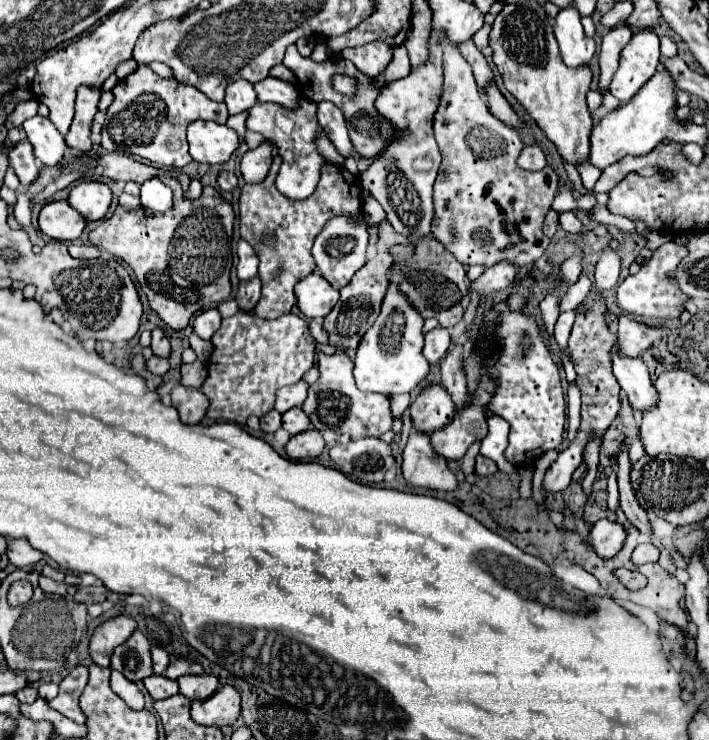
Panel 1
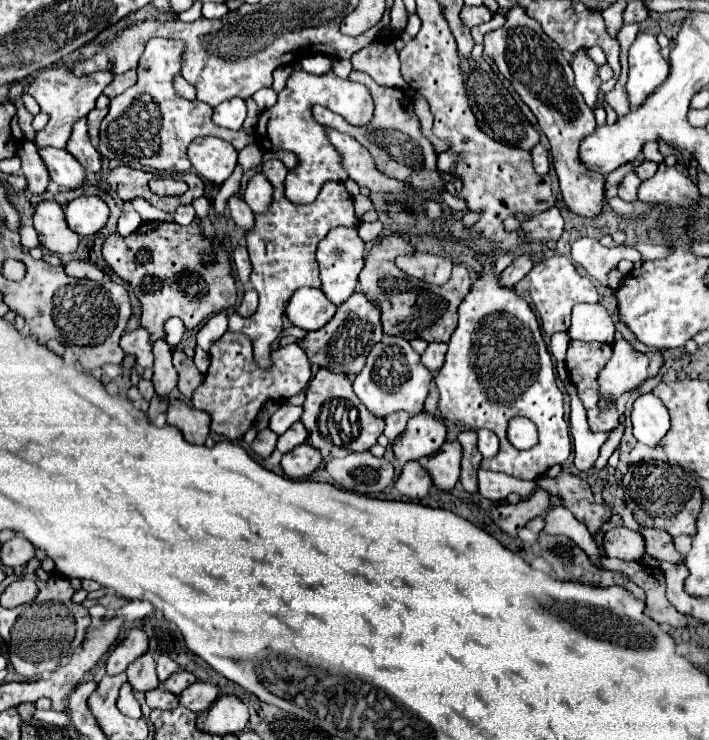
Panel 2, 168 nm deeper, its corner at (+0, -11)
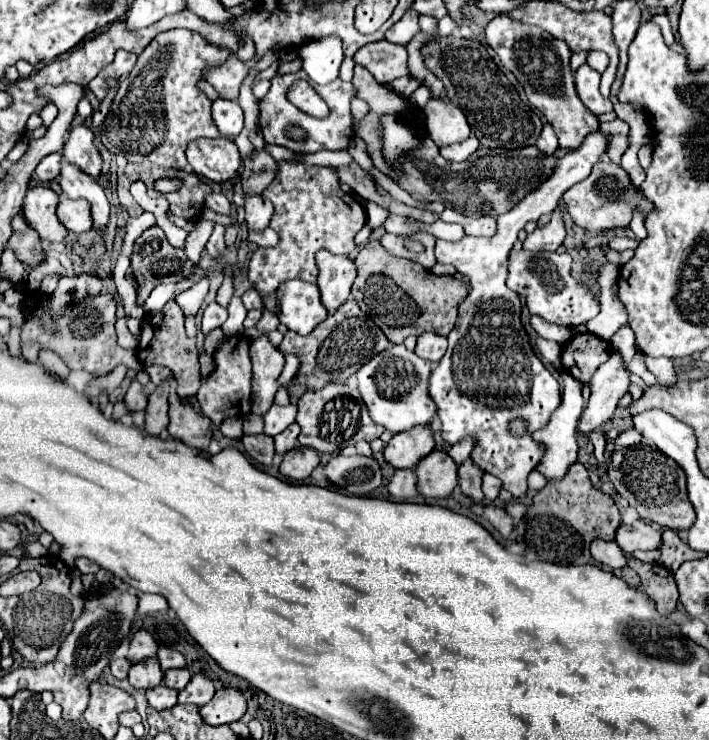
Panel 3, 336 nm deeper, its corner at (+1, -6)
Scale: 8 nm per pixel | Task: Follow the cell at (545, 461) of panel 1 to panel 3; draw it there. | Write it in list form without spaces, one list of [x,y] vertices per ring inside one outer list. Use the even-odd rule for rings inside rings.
[[[629,558],[627,566],[639,574],[639,590],[655,602],[657,612],[663,616],[671,616],[677,608],[677,586],[673,580],[673,572],[661,564],[645,564],[637,558]]]

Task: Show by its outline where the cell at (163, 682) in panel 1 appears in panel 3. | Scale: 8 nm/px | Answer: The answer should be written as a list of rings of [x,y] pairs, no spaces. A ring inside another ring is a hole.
[[[159,684],[159,686],[147,690],[147,702],[155,710],[167,710],[177,704],[177,692],[167,688],[165,684]]]

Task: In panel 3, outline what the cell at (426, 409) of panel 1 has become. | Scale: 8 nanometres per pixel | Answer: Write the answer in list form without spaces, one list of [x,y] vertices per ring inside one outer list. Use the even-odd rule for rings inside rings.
[[[415,426],[413,430],[399,432],[385,448],[385,460],[393,468],[415,468],[415,464],[435,448],[433,432],[429,426]]]

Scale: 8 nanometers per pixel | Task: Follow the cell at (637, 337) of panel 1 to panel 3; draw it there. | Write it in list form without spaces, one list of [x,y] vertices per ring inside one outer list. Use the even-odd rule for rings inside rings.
[[[613,350],[609,360],[593,374],[591,398],[583,410],[577,432],[587,434],[611,420],[619,400],[629,392],[629,386],[631,378],[629,370],[625,368],[625,360],[619,350]]]

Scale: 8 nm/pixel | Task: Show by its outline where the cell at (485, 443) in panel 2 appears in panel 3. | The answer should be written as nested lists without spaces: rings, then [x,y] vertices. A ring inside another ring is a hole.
[[[463,438],[463,440],[459,440],[457,444],[453,444],[451,446],[451,450],[449,450],[449,456],[457,462],[457,464],[461,464],[461,462],[465,462],[467,458],[469,458],[469,454],[473,452],[473,448],[475,448],[475,440],[473,438]]]

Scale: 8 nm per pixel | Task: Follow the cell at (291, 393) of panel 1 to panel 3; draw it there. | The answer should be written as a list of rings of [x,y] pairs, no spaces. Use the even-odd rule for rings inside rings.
[[[273,404],[263,418],[265,418],[265,432],[269,436],[277,436],[277,434],[281,434],[285,428],[289,428],[295,422],[297,406],[295,404],[289,404],[289,406]]]

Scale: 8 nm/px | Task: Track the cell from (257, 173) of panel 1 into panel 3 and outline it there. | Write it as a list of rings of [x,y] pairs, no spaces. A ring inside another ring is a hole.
[[[263,194],[245,196],[245,222],[251,230],[263,230],[269,226],[273,216],[273,204],[263,198]]]

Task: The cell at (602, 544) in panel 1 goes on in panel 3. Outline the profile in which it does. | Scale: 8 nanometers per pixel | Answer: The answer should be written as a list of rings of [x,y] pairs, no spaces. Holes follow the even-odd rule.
[[[637,520],[633,526],[621,524],[617,528],[615,542],[627,554],[633,554],[635,550],[655,550],[659,548],[661,532],[653,530],[645,520]]]

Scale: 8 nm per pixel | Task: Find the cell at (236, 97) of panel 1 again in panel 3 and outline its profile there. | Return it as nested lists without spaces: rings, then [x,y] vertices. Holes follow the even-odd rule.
[[[217,98],[213,102],[213,120],[223,136],[237,136],[243,128],[243,110],[237,100]]]

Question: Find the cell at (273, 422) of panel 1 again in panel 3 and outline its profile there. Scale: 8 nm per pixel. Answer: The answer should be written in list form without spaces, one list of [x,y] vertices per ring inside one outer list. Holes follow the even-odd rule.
[[[253,434],[253,436],[243,436],[243,446],[245,452],[257,460],[259,464],[269,466],[273,462],[275,456],[275,446],[273,446],[273,438],[267,434]]]

